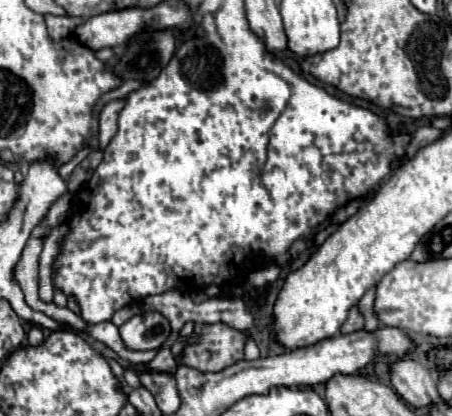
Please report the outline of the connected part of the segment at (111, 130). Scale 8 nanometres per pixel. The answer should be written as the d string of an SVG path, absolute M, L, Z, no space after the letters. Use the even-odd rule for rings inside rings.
M113 99L101 109L101 113L99 113L99 149L105 149L109 139L117 133L117 121L119 121L119 113L123 107L125 107L125 99Z

